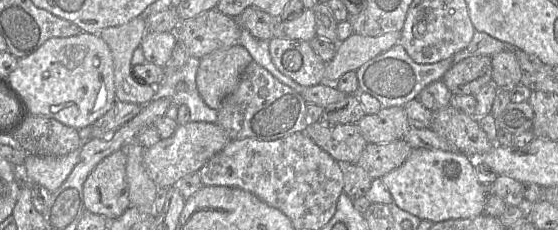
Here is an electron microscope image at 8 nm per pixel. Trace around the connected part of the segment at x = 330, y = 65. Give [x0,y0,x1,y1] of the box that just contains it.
[324,32,400,84]

